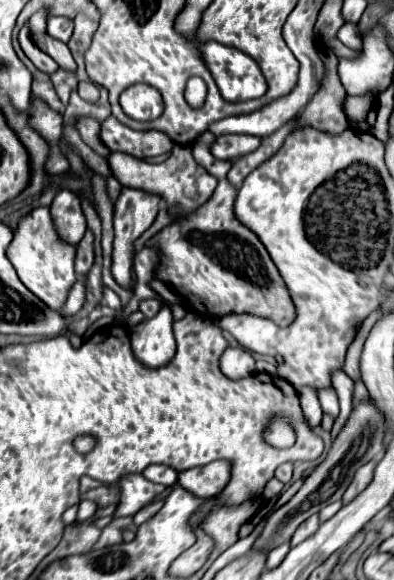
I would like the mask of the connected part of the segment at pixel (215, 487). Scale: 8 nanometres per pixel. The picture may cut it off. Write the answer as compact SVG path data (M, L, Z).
M213 461L205 467L195 467L179 473L179 485L197 497L211 497L225 489L231 479L231 463L229 461Z

